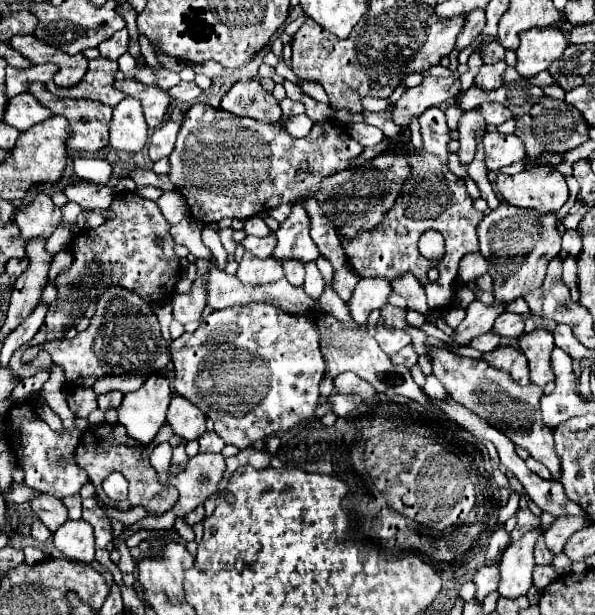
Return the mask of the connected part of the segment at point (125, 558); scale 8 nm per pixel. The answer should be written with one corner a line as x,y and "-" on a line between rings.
118,540
118,542
114,542
114,548
120,552
120,564
118,564
118,568
120,568
122,572
132,572
132,570
134,570
134,560
132,560
132,556
130,556
128,546

